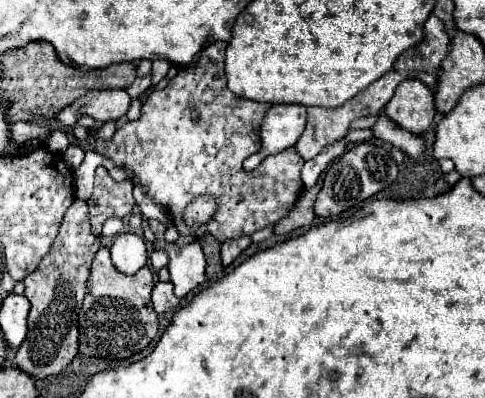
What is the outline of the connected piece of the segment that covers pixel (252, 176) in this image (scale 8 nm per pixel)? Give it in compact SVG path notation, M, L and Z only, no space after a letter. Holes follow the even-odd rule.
M214 41L208 47L202 49L198 63L194 67L180 67L178 75L168 83L162 91L152 91L144 103L142 113L136 121L124 123L116 135L110 141L96 139L94 151L102 157L110 159L118 169L126 171L130 179L138 181L144 189L144 193L158 205L166 207L174 219L174 225L178 227L180 235L196 235L212 233L220 243L228 239L236 239L242 235L252 235L254 231L278 223L294 205L302 191L302 179L300 169L304 165L302 157L298 157L298 151L294 147L268 155L254 171L244 171L242 163L246 157L254 155L262 147L260 139L260 125L264 121L266 111L270 109L268 103L256 103L244 97L238 97L230 93L226 87L226 75L224 75L224 49L226 43ZM196 111L196 119L192 113ZM210 195L216 201L216 213L210 217L204 225L186 225L184 221L184 209L198 197Z

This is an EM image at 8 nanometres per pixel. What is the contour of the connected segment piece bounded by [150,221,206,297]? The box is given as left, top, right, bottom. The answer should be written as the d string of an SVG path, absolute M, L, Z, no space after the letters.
M150 221L150 229L156 237L152 247L168 253L168 259L170 259L168 271L170 271L170 281L174 283L174 293L176 297L184 297L188 291L192 291L206 279L204 277L206 259L204 259L202 247L198 241L188 245L176 245L176 243L164 241L164 227L158 225L156 221Z

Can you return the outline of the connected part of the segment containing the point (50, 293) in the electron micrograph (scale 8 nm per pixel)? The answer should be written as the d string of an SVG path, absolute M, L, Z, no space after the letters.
M74 199L64 215L60 233L56 235L50 251L44 255L36 271L26 279L26 299L30 301L28 313L28 335L16 351L16 363L22 371L36 379L46 379L64 371L64 367L78 353L78 313L86 291L86 279L94 253L100 249L100 239L90 233L88 205L86 201Z

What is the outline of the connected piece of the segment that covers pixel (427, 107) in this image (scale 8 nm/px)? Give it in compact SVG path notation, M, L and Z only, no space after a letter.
M406 79L398 85L384 113L402 129L422 135L434 123L434 93L420 79Z

